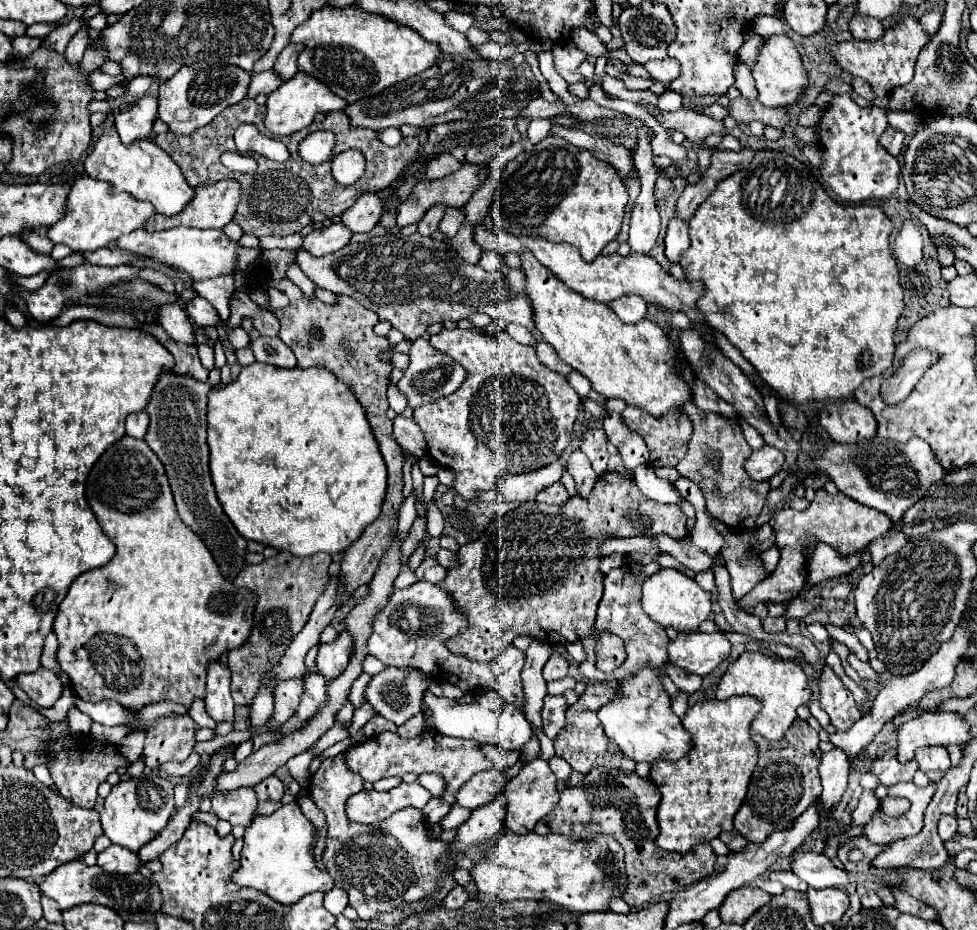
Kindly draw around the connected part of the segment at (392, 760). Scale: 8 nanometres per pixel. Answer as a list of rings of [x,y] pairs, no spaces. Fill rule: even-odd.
[[[424,730],[414,740],[402,740],[398,734],[384,732],[384,734],[368,738],[362,744],[350,746],[346,752],[348,766],[368,782],[376,782],[376,780],[388,778],[388,776],[404,776],[408,772],[440,774],[446,782],[444,800],[448,804],[456,802],[454,794],[458,792],[460,784],[466,782],[472,774],[488,770],[488,768],[506,770],[506,764],[514,766],[518,762],[518,758],[520,758],[518,750],[508,752],[508,750],[500,750],[498,746],[482,746],[482,744],[460,740],[460,738],[448,738],[448,736],[442,736],[440,732],[434,732],[434,730]]]

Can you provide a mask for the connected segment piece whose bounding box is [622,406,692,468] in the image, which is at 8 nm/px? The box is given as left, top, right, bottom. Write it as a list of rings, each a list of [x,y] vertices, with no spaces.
[[[626,406],[622,420],[630,430],[644,438],[650,450],[648,464],[652,468],[676,466],[686,454],[686,440],[690,440],[692,424],[684,412],[668,412],[668,416],[654,418],[640,408]]]

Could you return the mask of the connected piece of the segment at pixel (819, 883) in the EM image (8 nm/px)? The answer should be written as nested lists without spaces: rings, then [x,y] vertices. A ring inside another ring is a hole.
[[[798,850],[790,860],[790,868],[810,888],[844,888],[850,884],[848,872],[836,868],[828,856],[812,850]]]

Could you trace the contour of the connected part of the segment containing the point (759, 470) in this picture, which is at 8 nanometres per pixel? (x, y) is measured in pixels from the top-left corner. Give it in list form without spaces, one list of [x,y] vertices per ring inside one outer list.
[[[764,446],[746,460],[746,472],[754,480],[770,480],[784,466],[784,454],[774,446]]]

